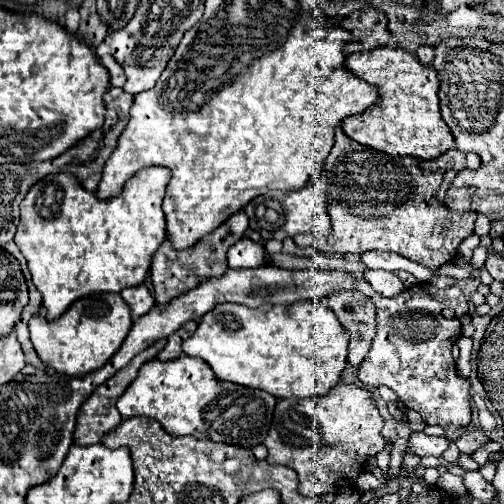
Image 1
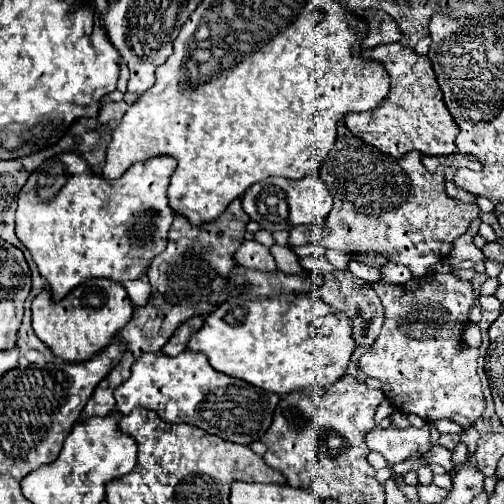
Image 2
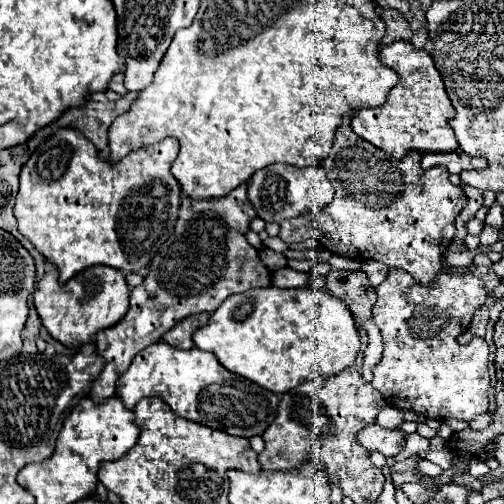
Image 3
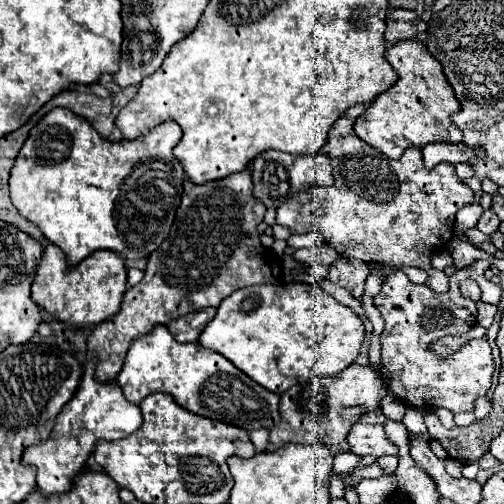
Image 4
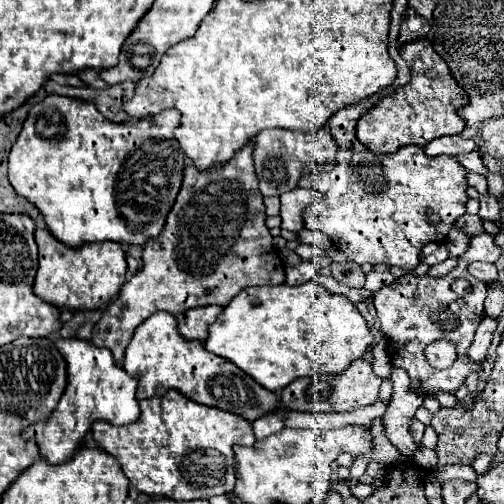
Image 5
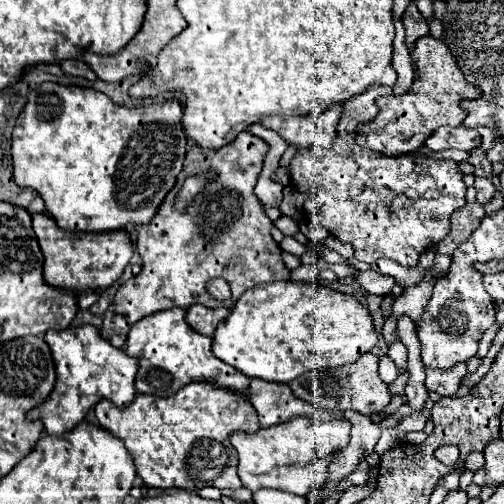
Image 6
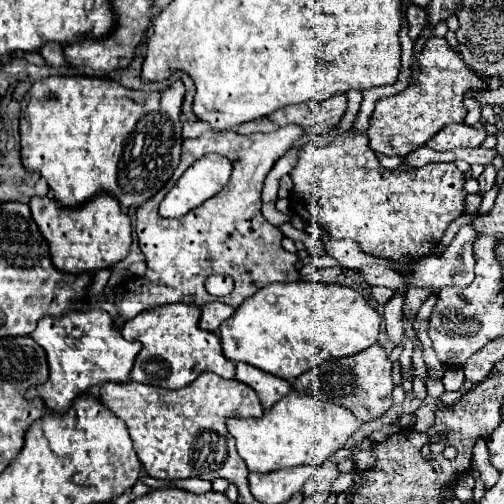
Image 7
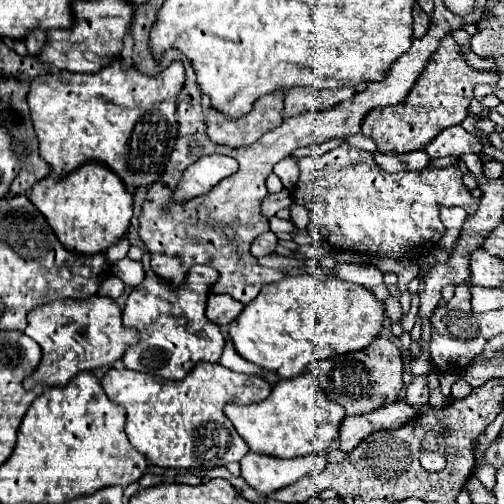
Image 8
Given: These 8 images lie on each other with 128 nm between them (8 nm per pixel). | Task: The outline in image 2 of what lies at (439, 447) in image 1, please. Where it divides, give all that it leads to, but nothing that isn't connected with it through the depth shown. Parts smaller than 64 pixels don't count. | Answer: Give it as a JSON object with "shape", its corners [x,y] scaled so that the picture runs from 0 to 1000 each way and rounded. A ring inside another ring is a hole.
{"shape":[[[742,849],[726,861],[726,881],[738,897],[750,897],[766,909],[770,921],[802,917],[817,897],[845,901],[853,893],[853,857],[849,849]]]}

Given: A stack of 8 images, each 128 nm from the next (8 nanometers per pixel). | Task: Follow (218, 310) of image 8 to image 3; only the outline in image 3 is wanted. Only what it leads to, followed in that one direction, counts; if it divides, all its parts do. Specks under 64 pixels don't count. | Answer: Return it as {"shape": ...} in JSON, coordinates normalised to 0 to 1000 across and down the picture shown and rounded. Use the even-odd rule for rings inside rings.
{"shape":[[[397,623],[397,627],[373,627],[365,635],[357,635],[341,655],[333,655],[321,675],[341,683],[345,690],[361,690],[361,694],[377,694],[385,690],[385,675],[381,675],[381,663],[405,647],[409,639],[409,627],[413,623]]]}

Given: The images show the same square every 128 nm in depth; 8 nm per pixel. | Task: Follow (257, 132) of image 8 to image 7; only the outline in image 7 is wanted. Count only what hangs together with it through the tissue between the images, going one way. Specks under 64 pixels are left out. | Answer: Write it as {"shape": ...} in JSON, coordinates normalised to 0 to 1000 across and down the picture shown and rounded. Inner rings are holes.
{"shape":[[[508,234],[508,238],[500,238],[500,242],[476,246],[468,262],[472,262],[472,266],[534,264],[540,262],[540,258],[548,258],[548,254],[552,254],[552,250],[548,250],[536,234]]]}

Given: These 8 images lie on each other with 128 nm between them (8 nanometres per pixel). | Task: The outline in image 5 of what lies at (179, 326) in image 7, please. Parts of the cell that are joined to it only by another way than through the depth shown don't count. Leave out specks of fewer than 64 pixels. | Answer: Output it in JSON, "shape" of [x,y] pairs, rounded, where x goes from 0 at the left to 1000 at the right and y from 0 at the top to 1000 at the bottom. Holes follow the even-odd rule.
{"shape":[[[310,619],[294,635],[286,635],[258,675],[246,702],[246,734],[274,746],[274,794],[325,786],[329,774],[357,774],[365,786],[444,813],[460,813],[492,833],[508,833],[512,825],[556,806],[556,794],[544,778],[520,770],[500,746],[484,742],[460,718],[417,702],[397,675],[369,675],[353,659],[353,639],[337,619]]]}

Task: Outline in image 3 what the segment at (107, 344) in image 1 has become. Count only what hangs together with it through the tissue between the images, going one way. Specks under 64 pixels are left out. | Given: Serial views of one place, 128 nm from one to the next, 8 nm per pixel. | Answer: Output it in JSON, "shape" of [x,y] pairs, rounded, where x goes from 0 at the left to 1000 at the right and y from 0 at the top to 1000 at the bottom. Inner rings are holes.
{"shape":[[[179,528],[127,563],[115,556],[115,536],[95,536],[71,567],[67,607],[83,643],[115,679],[131,687],[159,687],[194,655],[230,643],[254,619],[254,587],[258,575],[246,544],[222,528]]]}

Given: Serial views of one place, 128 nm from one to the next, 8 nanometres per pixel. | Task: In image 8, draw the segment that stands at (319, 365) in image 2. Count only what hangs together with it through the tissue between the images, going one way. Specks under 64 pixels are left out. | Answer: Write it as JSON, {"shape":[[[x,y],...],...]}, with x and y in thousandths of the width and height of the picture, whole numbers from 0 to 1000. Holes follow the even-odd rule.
{"shape":[[[563,548],[556,560],[532,563],[516,575],[516,583],[484,607],[476,627],[452,647],[452,663],[464,679],[468,698],[512,722],[516,730],[556,742],[556,750],[583,750],[603,738],[619,718],[659,710],[667,702],[706,698],[738,683],[758,659],[762,635],[762,603],[742,591],[742,583],[710,563],[683,560],[667,548]]]}

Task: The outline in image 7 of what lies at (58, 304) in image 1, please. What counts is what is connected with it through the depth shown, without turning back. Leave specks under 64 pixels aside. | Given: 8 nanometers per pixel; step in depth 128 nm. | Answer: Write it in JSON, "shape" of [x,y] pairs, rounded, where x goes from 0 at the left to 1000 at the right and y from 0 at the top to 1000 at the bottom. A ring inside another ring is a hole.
{"shape":[[[99,151],[71,159],[48,194],[40,234],[44,325],[60,341],[75,337],[95,357],[95,369],[123,409],[167,405],[167,397],[179,397],[198,377],[214,377],[246,417],[262,409],[274,413],[333,361],[357,321],[361,198],[361,159],[349,159],[333,179],[313,183],[262,179],[230,159],[175,151]]]}

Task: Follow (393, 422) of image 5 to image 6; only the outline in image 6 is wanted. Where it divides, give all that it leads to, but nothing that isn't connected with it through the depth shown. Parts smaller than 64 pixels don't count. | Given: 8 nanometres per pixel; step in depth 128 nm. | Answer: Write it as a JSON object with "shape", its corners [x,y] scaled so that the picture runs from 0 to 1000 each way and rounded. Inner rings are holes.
{"shape":[[[782,675],[770,683],[770,706],[786,718],[790,734],[806,734],[806,687],[798,683],[798,675]]]}

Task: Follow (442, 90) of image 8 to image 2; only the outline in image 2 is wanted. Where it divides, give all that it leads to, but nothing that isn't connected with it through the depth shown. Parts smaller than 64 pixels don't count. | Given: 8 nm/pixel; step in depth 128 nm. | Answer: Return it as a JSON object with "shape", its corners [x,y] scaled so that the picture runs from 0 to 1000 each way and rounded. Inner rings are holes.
{"shape":[[[758,87],[722,99],[722,115],[730,111],[758,123],[762,135],[770,139],[774,183],[750,214],[690,226],[687,230],[690,258],[706,274],[730,282],[734,290],[746,290],[750,298],[782,313],[794,313],[813,298],[829,298],[849,310],[897,306],[905,298],[901,274],[909,266],[909,246],[877,198],[877,179],[865,163],[865,147],[857,139],[849,111],[833,111],[817,95],[806,95],[798,87]]]}

